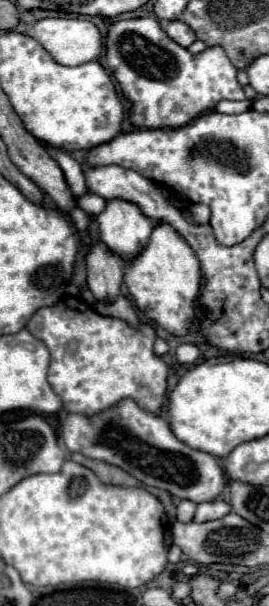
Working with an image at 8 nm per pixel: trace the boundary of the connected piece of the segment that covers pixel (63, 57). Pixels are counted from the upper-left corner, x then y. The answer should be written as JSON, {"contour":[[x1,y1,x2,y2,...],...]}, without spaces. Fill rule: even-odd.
{"contour":[[70,17,40,19,30,35,60,65,82,65,94,61,102,51,102,37,92,21]]}

